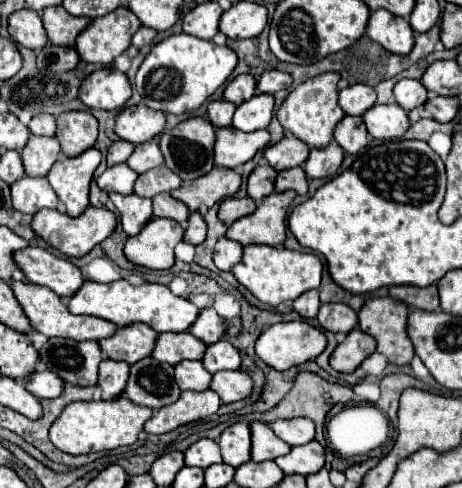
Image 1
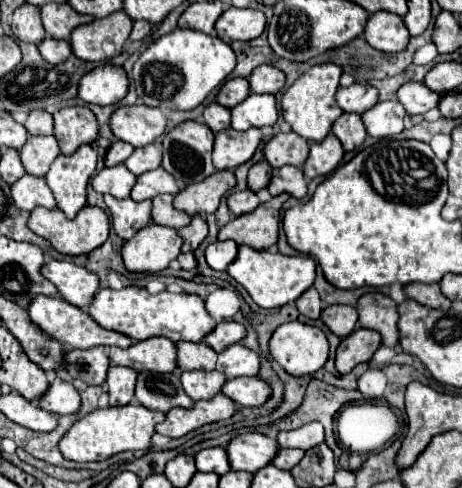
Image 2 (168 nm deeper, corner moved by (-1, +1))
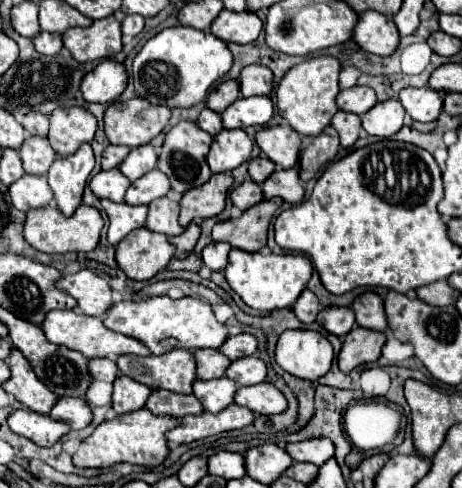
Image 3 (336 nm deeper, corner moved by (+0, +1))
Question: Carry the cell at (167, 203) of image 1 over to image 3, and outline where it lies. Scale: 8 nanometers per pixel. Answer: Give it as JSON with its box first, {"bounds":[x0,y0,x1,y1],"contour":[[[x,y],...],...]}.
{"bounds":[145,196,183,236],"contour":[[[163,196],[149,204],[145,228],[165,236],[179,236],[183,232],[183,226],[179,226],[177,218],[179,218],[179,202],[173,202],[167,196]]]}

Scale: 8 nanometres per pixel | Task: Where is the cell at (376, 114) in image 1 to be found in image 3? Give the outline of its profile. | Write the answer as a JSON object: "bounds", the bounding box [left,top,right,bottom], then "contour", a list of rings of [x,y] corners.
{"bounds":[361,100,405,138],"contour":[[[397,100],[377,102],[369,112],[361,116],[361,124],[369,136],[389,138],[403,128],[405,110]]]}

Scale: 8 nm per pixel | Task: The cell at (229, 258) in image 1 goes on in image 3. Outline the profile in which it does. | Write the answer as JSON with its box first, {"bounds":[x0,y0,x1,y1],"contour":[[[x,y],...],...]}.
{"bounds":[203,242,231,272],"contour":[[[211,242],[209,246],[203,248],[203,262],[205,266],[209,266],[215,272],[223,272],[225,264],[227,264],[227,256],[229,256],[231,246],[229,244],[219,244],[219,242]]]}

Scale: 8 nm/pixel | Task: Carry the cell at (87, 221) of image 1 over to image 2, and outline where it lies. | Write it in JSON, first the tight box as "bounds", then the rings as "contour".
{"bounds":[28,206,110,256],"contour":[[[84,206],[74,220],[68,220],[64,216],[62,210],[54,208],[54,210],[48,210],[48,208],[36,208],[32,210],[32,216],[28,220],[28,226],[34,234],[46,238],[60,254],[68,254],[68,256],[80,256],[80,254],[90,254],[94,248],[102,246],[108,238],[108,232],[110,232],[110,220],[106,216],[104,210],[96,208],[96,206]]]}

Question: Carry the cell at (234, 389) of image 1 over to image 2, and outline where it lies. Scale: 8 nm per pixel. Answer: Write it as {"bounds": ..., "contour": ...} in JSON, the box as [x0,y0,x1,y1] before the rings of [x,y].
{"bounds":[222,378,270,406],"contour":[[[232,378],[222,386],[222,394],[240,406],[262,406],[270,396],[270,388],[262,378]]]}

